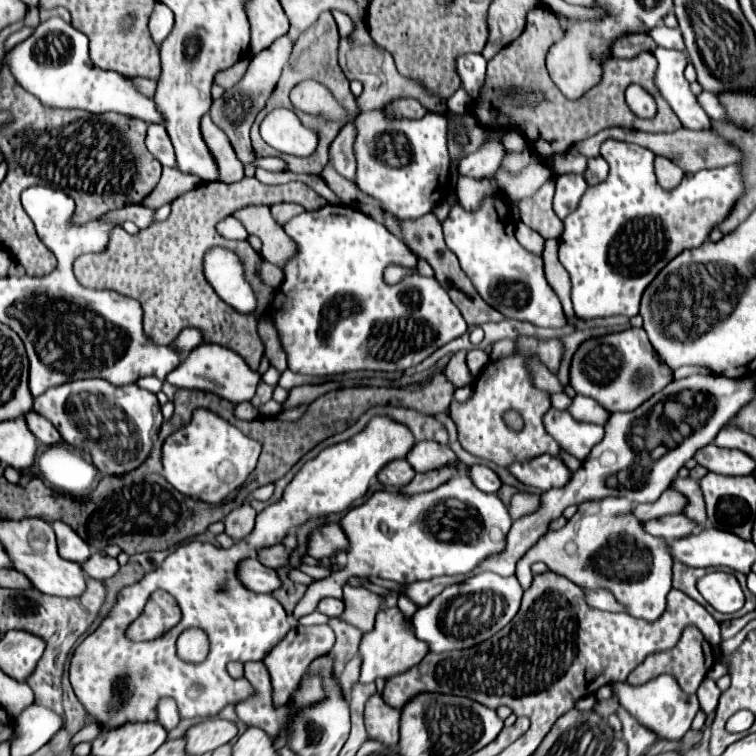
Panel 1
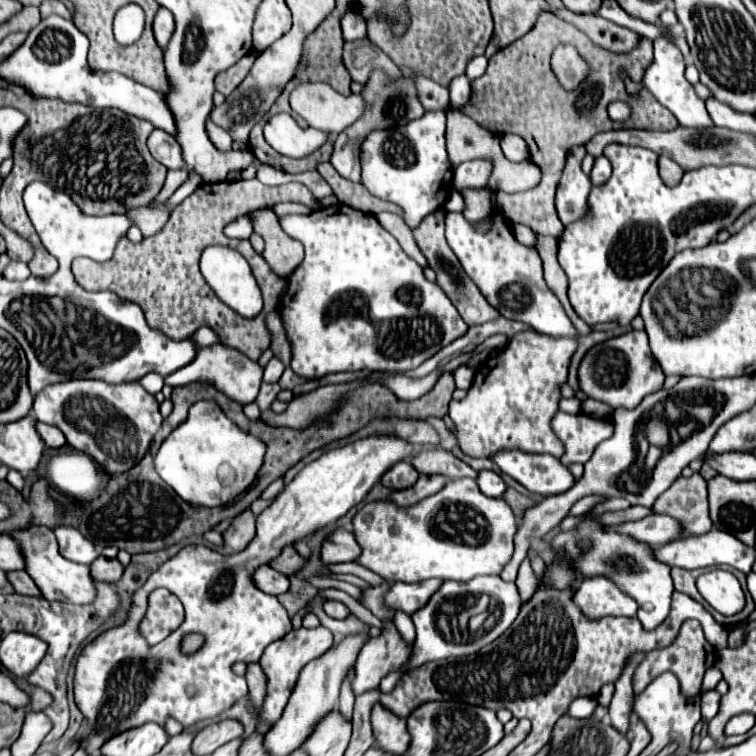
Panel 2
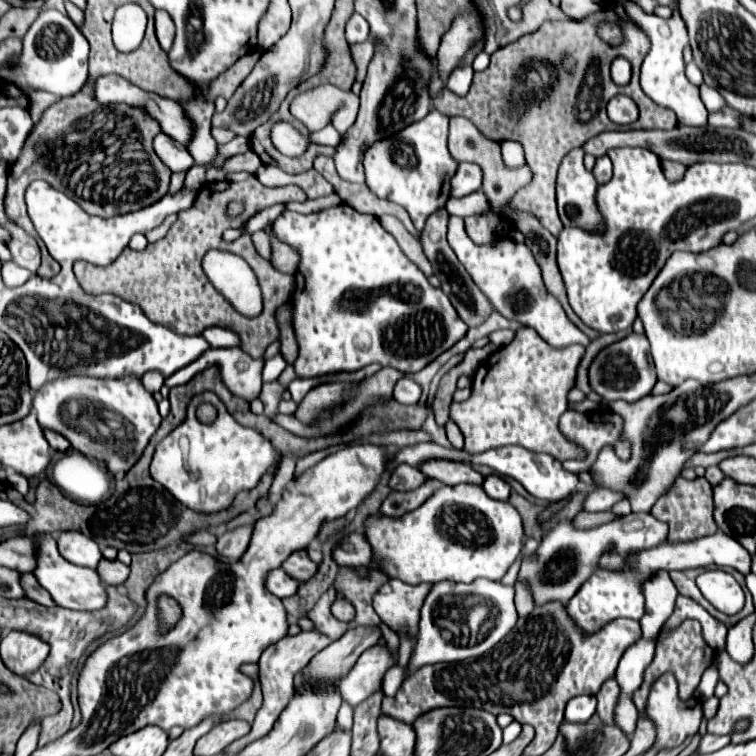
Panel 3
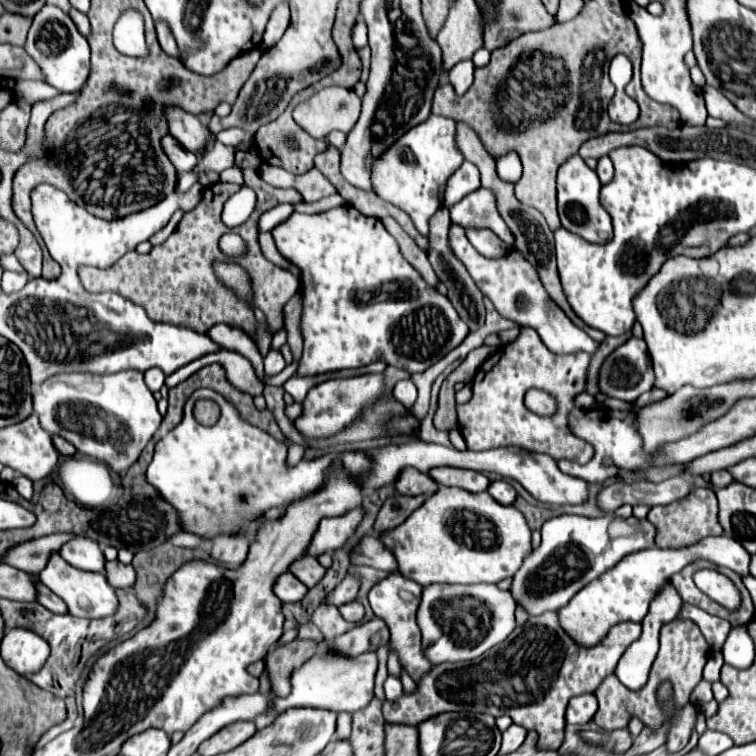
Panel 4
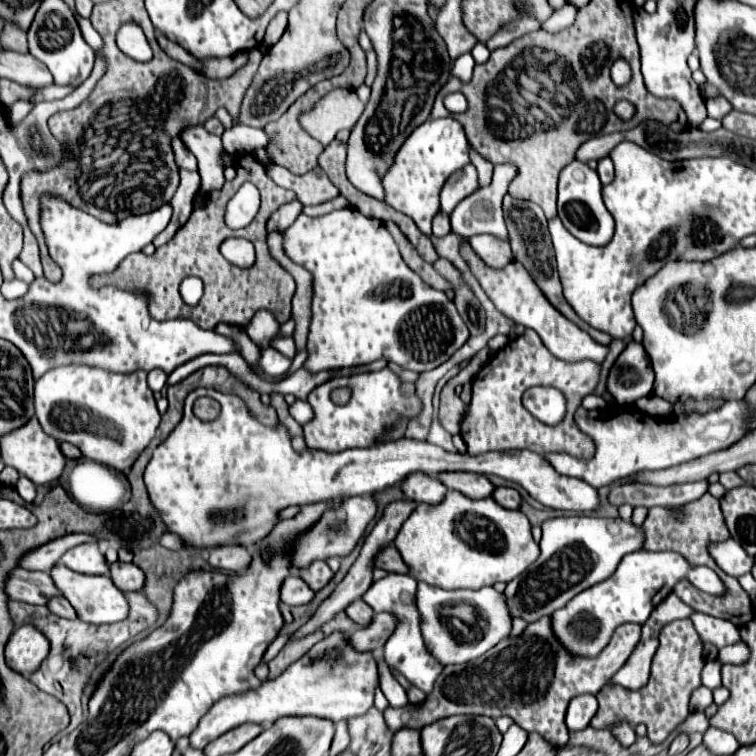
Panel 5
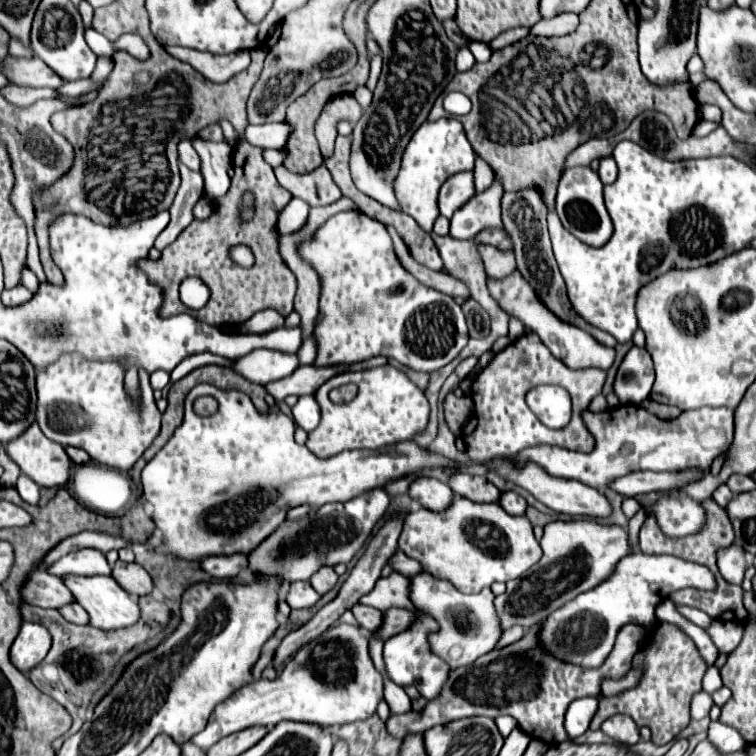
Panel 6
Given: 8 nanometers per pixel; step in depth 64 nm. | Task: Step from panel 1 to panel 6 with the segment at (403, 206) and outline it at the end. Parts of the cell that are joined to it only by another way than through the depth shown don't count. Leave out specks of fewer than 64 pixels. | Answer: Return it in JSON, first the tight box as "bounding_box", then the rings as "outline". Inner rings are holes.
{"bounding_box":[394,118,474,232],"outline":[[[440,118],[436,122],[424,122],[410,138],[400,172],[394,182],[394,194],[400,210],[412,216],[424,232],[432,232],[432,224],[438,218],[438,190],[456,172],[474,168],[474,150],[464,134],[462,124],[456,118]]]}

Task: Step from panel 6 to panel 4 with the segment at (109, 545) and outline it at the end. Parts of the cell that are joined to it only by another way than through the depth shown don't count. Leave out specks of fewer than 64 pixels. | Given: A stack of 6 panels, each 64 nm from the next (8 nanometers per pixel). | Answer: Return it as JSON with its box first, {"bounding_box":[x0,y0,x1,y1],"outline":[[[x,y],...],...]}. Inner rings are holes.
{"bounding_box":[4,534,74,574],"outline":[[[50,534],[22,542],[20,546],[12,546],[12,550],[4,554],[4,564],[20,568],[28,574],[38,574],[46,566],[50,552],[60,550],[60,546],[70,538],[74,538],[74,534]]]}

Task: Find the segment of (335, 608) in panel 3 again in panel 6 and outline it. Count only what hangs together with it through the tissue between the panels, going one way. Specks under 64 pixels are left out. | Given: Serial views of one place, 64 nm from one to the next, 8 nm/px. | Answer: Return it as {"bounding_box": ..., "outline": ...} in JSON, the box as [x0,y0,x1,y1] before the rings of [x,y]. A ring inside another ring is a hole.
{"bounding_box":[352,604,382,632],"outline":[[[364,604],[352,606],[352,614],[364,632],[374,632],[382,624],[382,612],[372,606],[364,606]]]}

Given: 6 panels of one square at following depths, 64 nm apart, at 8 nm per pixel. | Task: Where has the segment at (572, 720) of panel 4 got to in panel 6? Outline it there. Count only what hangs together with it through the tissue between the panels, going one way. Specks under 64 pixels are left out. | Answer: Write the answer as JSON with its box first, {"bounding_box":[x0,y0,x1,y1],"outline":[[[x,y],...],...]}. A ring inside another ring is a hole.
{"bounding_box":[564,698,598,740],"outline":[[[578,698],[576,702],[572,702],[572,706],[568,706],[564,726],[566,726],[566,732],[568,732],[570,740],[588,730],[588,724],[590,724],[597,708],[598,698]]]}

